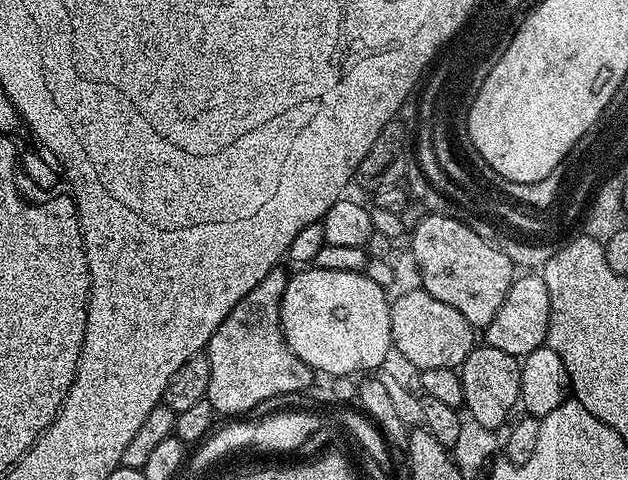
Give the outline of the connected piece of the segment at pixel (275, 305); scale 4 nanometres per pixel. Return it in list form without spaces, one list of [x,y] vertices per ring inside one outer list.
[[[277,268],[266,272],[266,276],[230,308],[230,316],[218,324],[218,332],[208,341],[210,388],[207,399],[217,415],[244,416],[254,404],[262,404],[262,400],[270,400],[270,396],[313,389],[313,370],[294,356],[280,331],[280,301],[289,279],[282,271]]]

